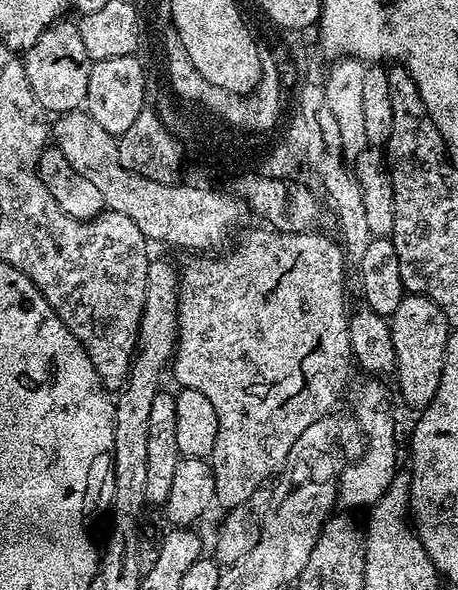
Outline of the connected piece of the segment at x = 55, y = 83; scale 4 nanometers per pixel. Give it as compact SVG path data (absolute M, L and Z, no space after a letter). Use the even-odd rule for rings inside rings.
M57 21L47 27L34 41L34 45L23 52L26 81L34 93L37 104L51 113L79 111L85 106L86 81L90 81L92 63L82 45L82 33L75 22Z

